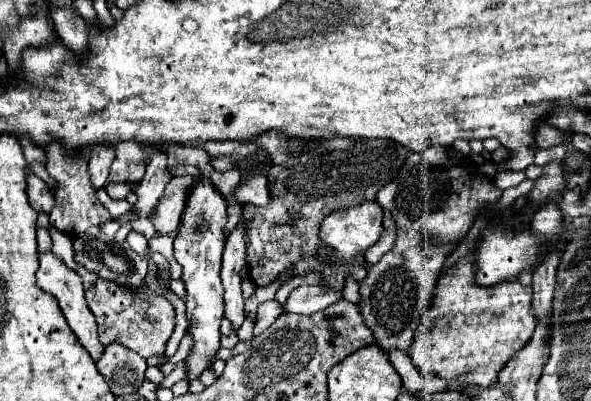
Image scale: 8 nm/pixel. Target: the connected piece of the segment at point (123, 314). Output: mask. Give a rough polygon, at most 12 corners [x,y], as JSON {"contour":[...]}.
{"contour":[[71,238],[53,252],[83,278],[101,344],[163,356],[175,308],[147,282],[123,288],[73,262]]}

